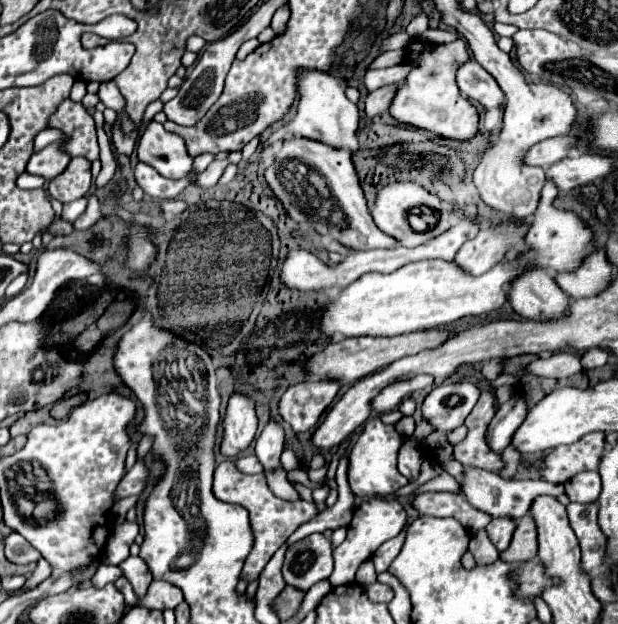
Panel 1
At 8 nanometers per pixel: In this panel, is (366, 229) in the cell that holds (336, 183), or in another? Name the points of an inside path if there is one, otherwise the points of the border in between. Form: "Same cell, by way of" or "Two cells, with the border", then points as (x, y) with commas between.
Same cell, by way of (346, 206)

